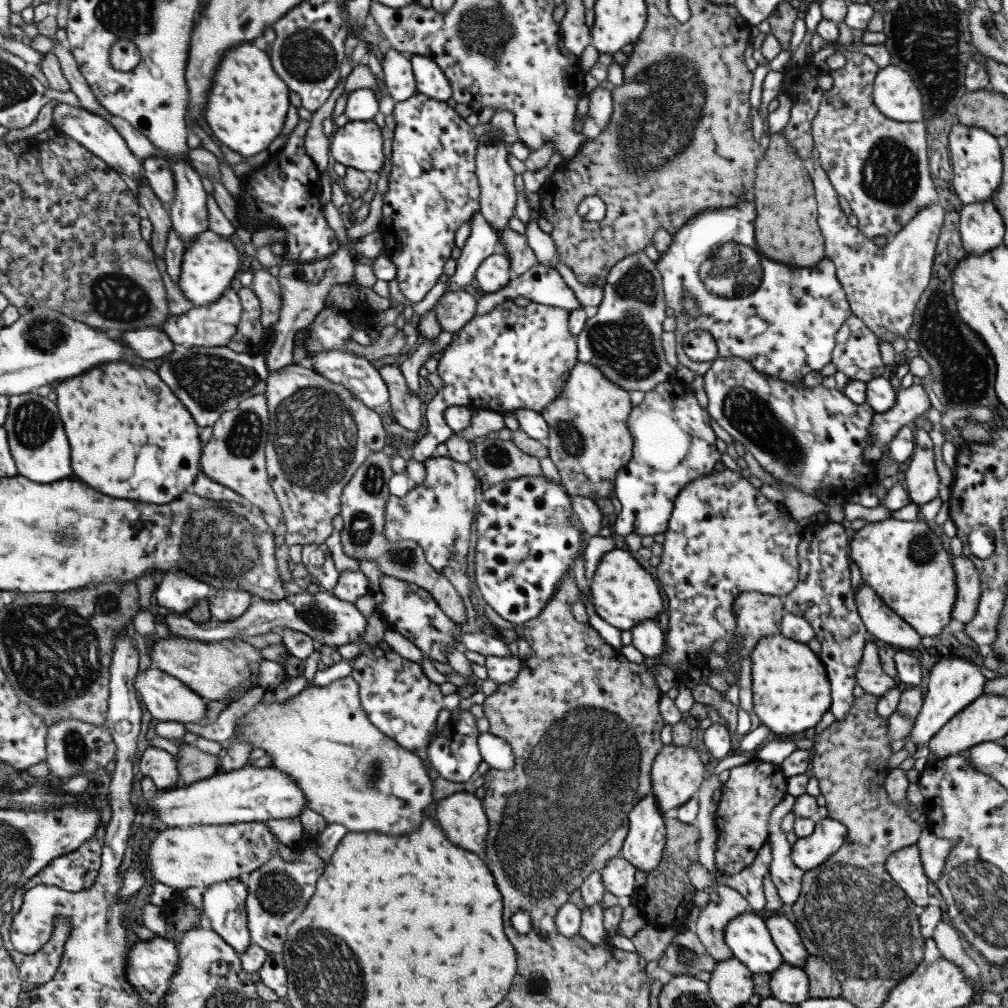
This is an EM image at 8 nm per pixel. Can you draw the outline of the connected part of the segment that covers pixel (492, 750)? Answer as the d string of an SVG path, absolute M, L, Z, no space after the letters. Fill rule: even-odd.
M487 732L479 734L476 743L480 757L488 768L509 770L514 767L515 757L510 746L502 738Z

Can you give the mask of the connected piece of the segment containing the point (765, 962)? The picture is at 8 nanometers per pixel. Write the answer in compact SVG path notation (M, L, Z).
M751 910L735 915L724 924L723 942L749 972L770 974L782 962L764 919Z

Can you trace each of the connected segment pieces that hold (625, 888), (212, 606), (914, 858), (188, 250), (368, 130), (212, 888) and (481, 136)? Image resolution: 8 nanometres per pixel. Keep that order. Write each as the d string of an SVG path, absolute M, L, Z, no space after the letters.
M621 856L610 858L600 870L604 890L613 896L630 896L636 891L633 886L633 873L636 870Z
M219 588L207 597L211 618L220 622L230 622L239 619L250 605L251 594L243 590Z
M915 845L892 852L885 859L884 869L914 905L921 908L927 906L932 891L931 882L923 872Z
M211 231L200 232L183 250L180 273L176 285L181 294L194 306L205 306L217 300L227 290L232 278L240 273L237 250L231 243L231 237L223 237Z
M371 119L365 121L348 121L336 128L330 138L329 150L332 162L356 168L360 171L378 172L383 166L382 136L379 127Z
M229 879L204 887L202 913L213 932L219 935L237 954L251 943L246 927L245 880Z
M489 123L479 127L477 135L477 149L475 150L475 174L479 189L479 214L487 224L495 230L502 230L509 219L514 216L516 204L516 188L514 185L514 172L507 163L510 150L503 142L503 134L489 126Z

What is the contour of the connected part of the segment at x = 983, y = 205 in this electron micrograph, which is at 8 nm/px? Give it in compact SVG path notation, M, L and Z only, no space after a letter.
M989 200L963 205L958 231L966 254L979 256L1002 244L1003 222Z

